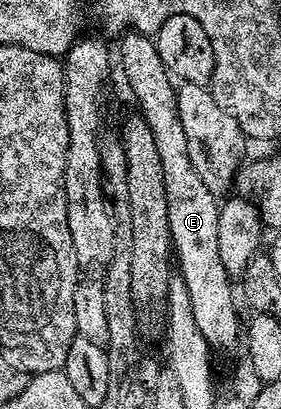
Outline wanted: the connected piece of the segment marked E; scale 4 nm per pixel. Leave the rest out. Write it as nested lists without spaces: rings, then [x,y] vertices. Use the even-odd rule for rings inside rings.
[[[126,30],[120,36],[119,42],[121,71],[137,98],[136,110],[145,118],[147,125],[151,125],[151,135],[155,137],[155,145],[159,149],[159,165],[163,165],[163,189],[167,189],[167,221],[169,237],[173,242],[171,251],[175,256],[176,270],[187,285],[187,297],[191,297],[191,313],[195,313],[195,325],[199,325],[199,333],[203,333],[210,348],[225,347],[237,339],[237,303],[233,300],[234,280],[219,257],[221,208],[218,196],[207,189],[207,185],[203,185],[203,177],[199,177],[199,173],[195,173],[195,165],[191,165],[191,153],[187,153],[187,137],[183,134],[183,123],[179,121],[175,79],[163,65],[156,42],[148,35],[131,30]]]

